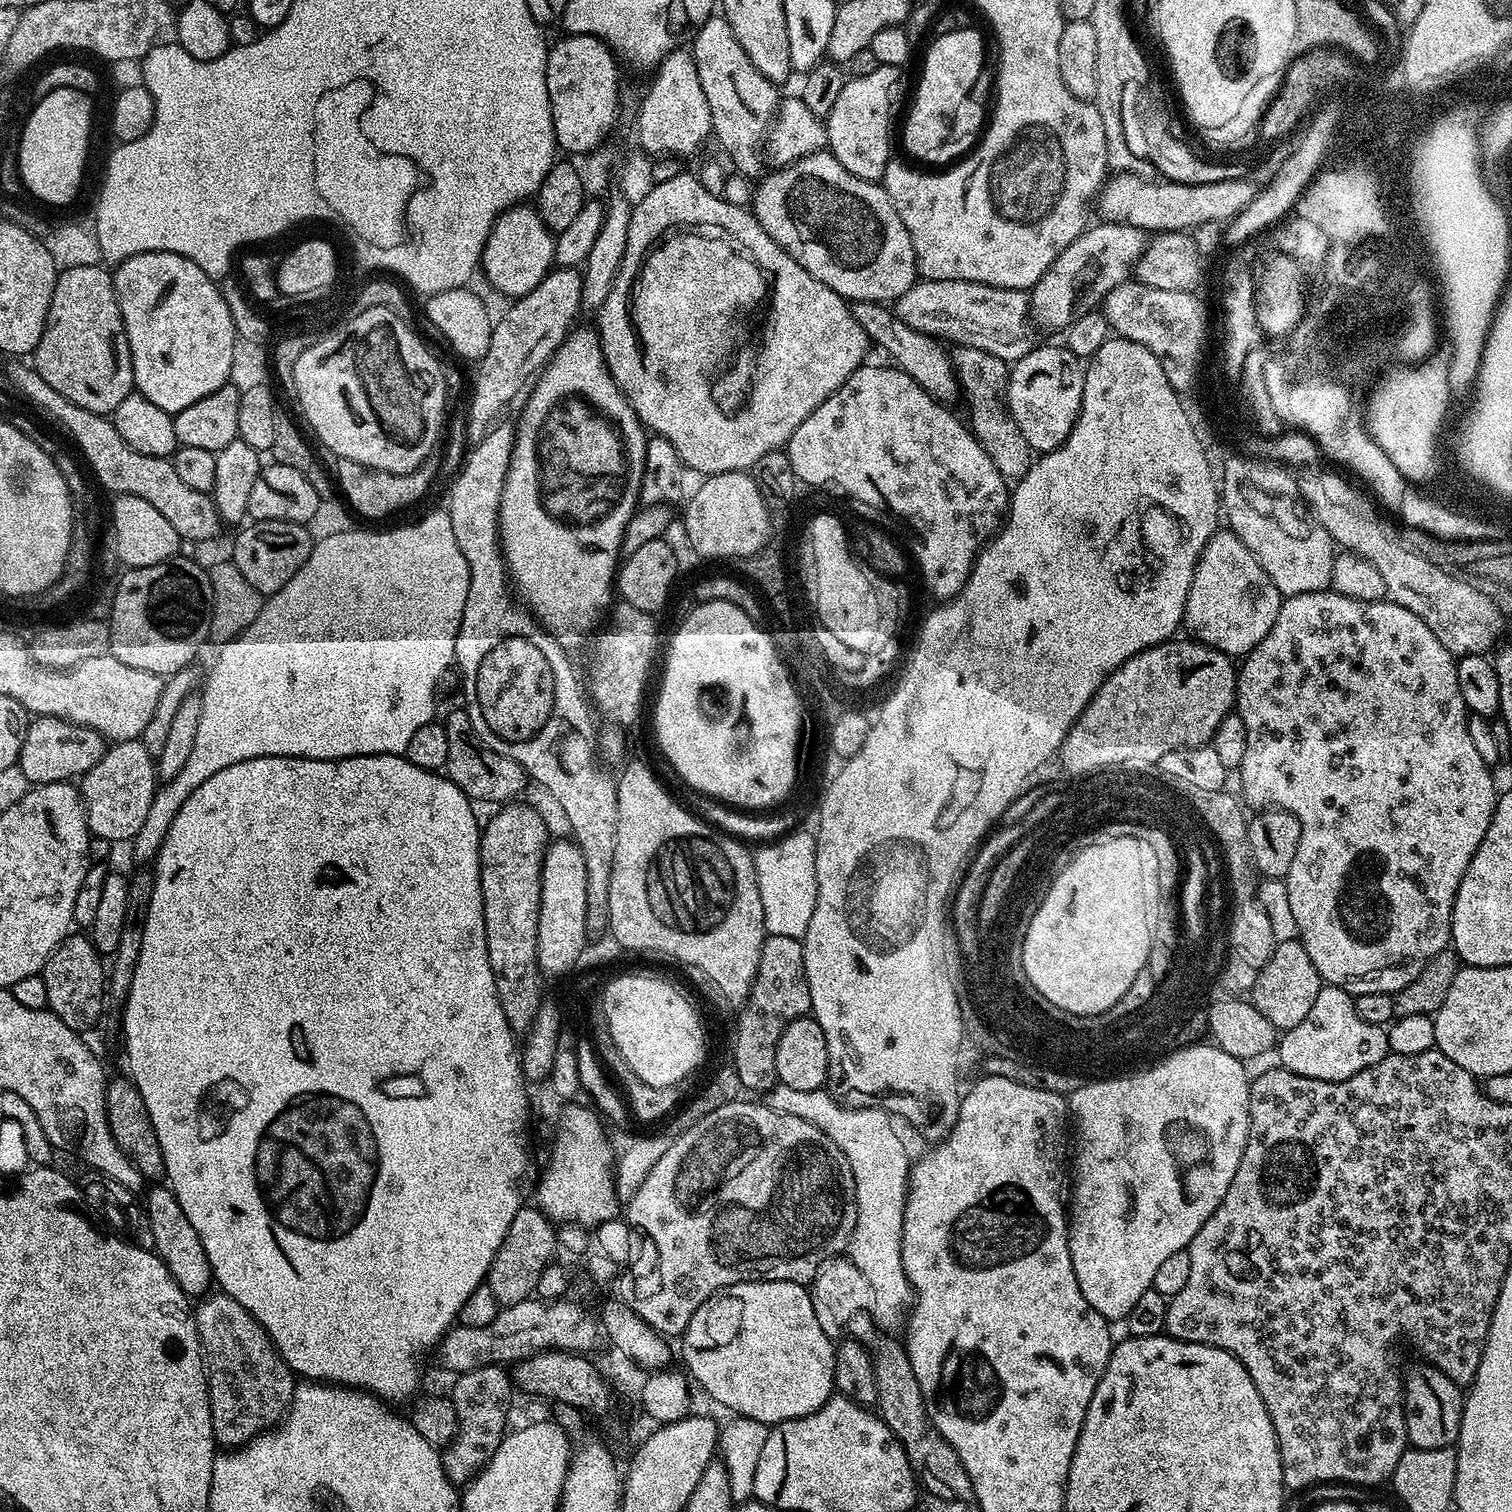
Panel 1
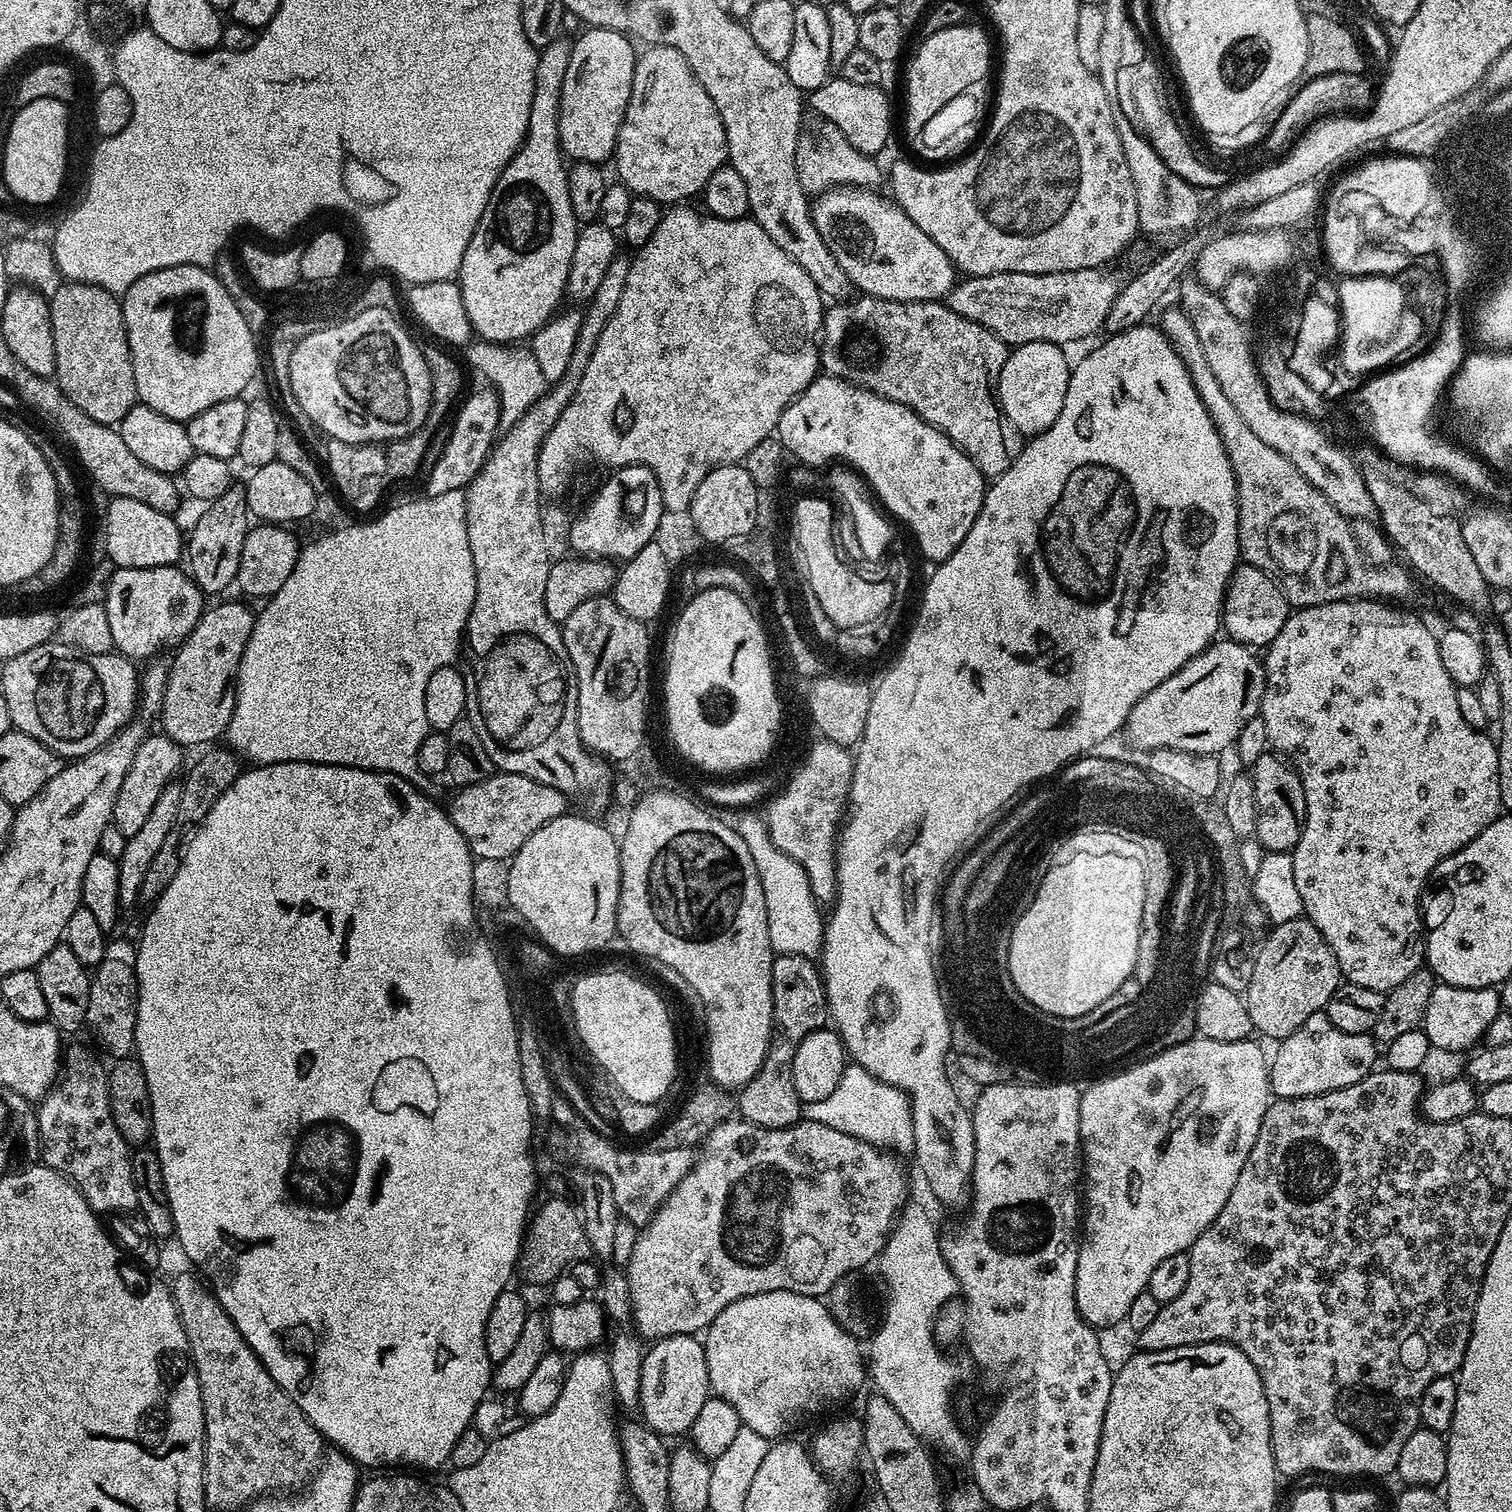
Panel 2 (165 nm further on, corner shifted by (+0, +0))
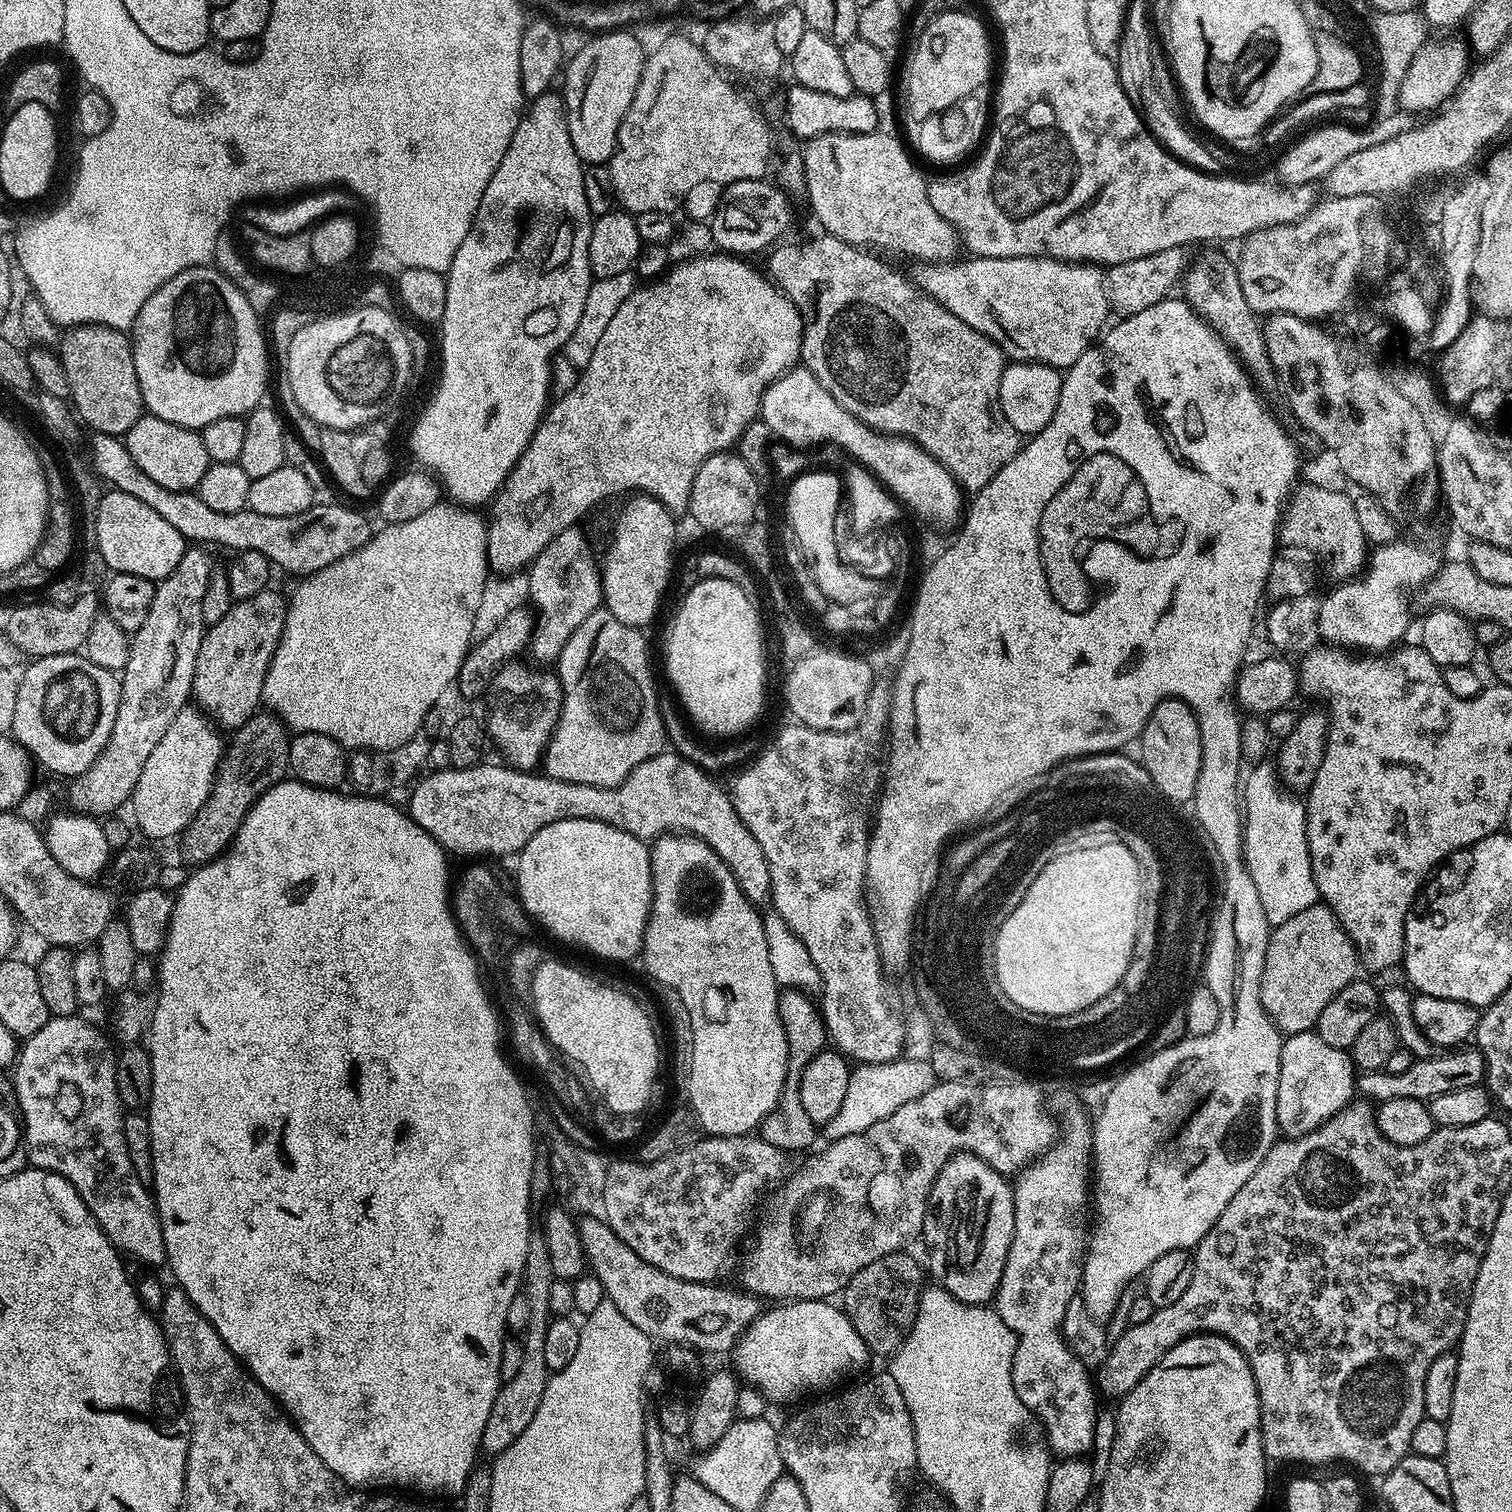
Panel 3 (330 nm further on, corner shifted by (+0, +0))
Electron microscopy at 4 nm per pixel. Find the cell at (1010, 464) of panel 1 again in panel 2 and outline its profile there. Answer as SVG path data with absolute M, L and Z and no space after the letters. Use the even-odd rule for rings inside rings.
M860 294L847 302L833 303L825 311L824 327L820 337L820 366L827 375L849 380L852 384L859 384L861 388L869 388L882 398L890 398L894 402L914 410L914 414L918 414L926 422L930 422L930 426L942 430L942 434L949 436L972 459L974 466L978 466L978 470L983 476L995 478L1003 474L1014 459L1014 447L1012 448L1012 440L1008 437L1010 428L1004 419L1004 413L1000 411L998 399L1002 366L1006 362L1009 351L1009 345L1004 344L1002 338L998 338L998 334L986 330L986 326L982 326L978 322L970 322L970 318L962 318L962 314L954 314L954 310L950 310L947 303L938 300L883 300L877 296Z

